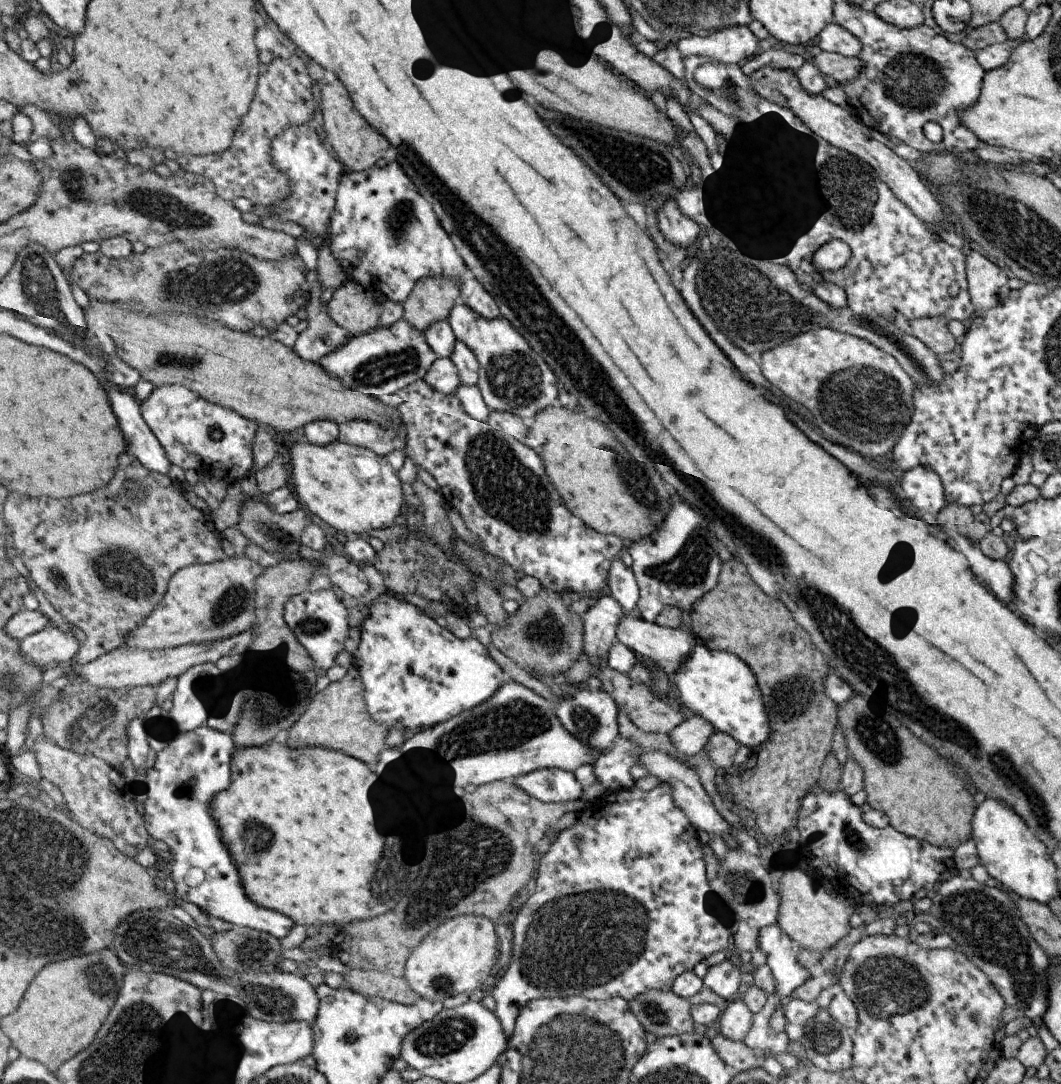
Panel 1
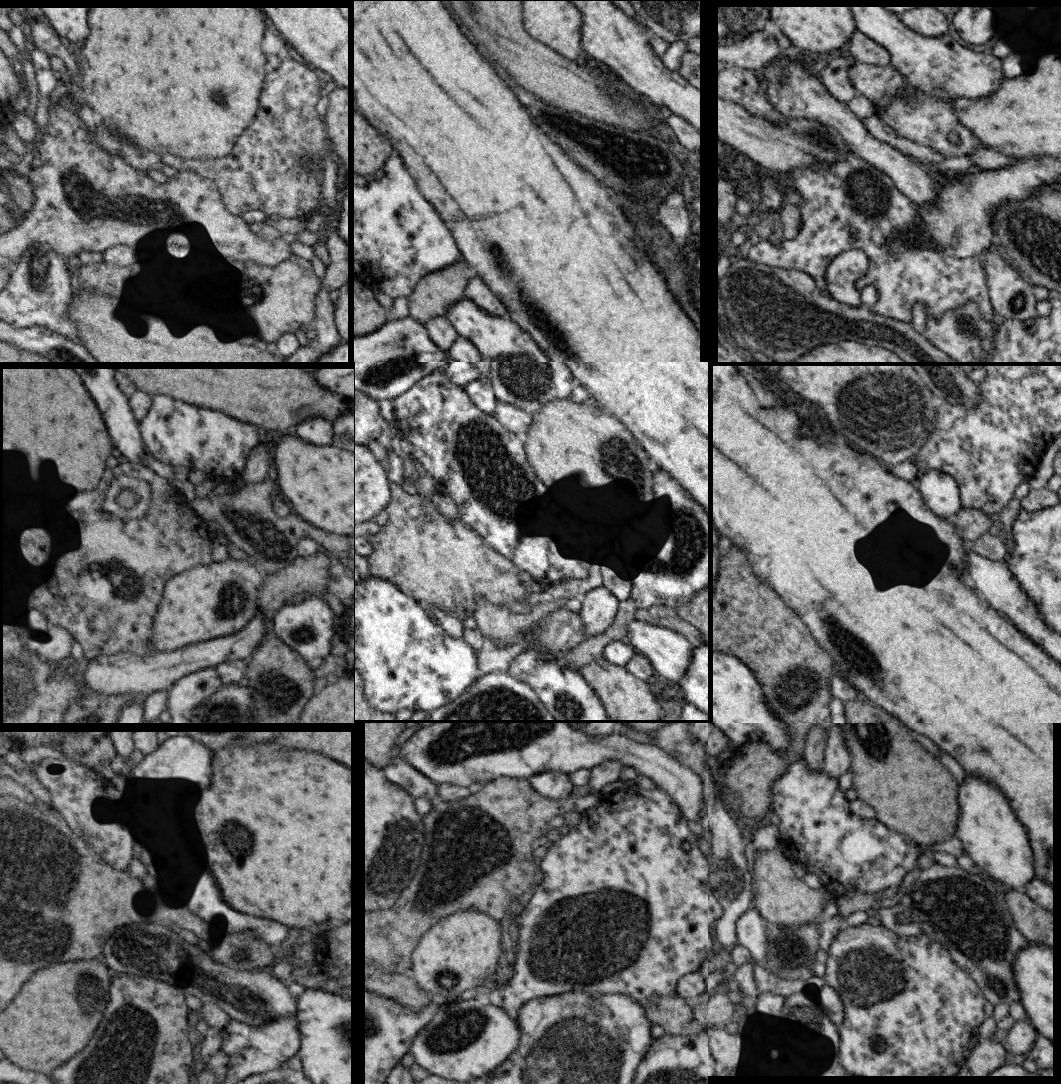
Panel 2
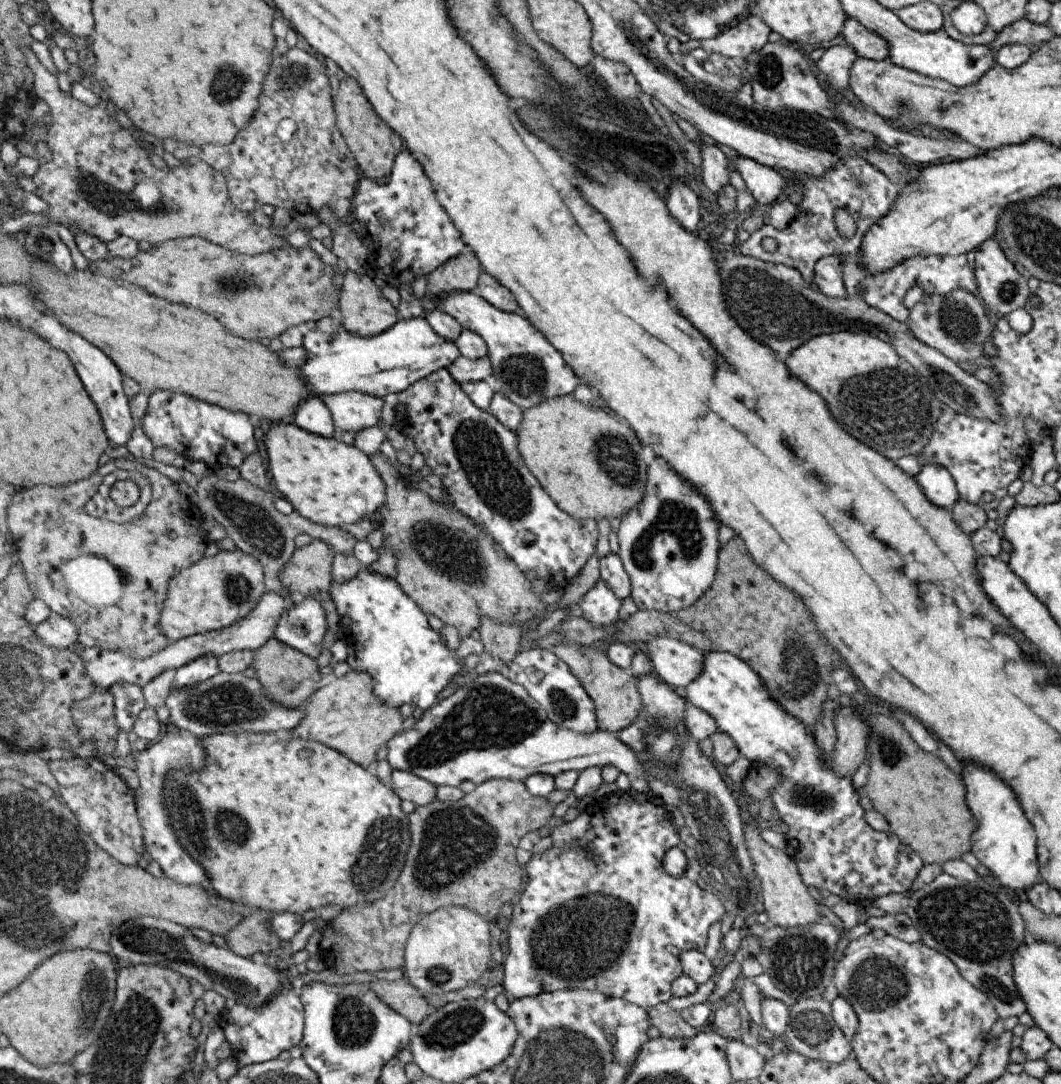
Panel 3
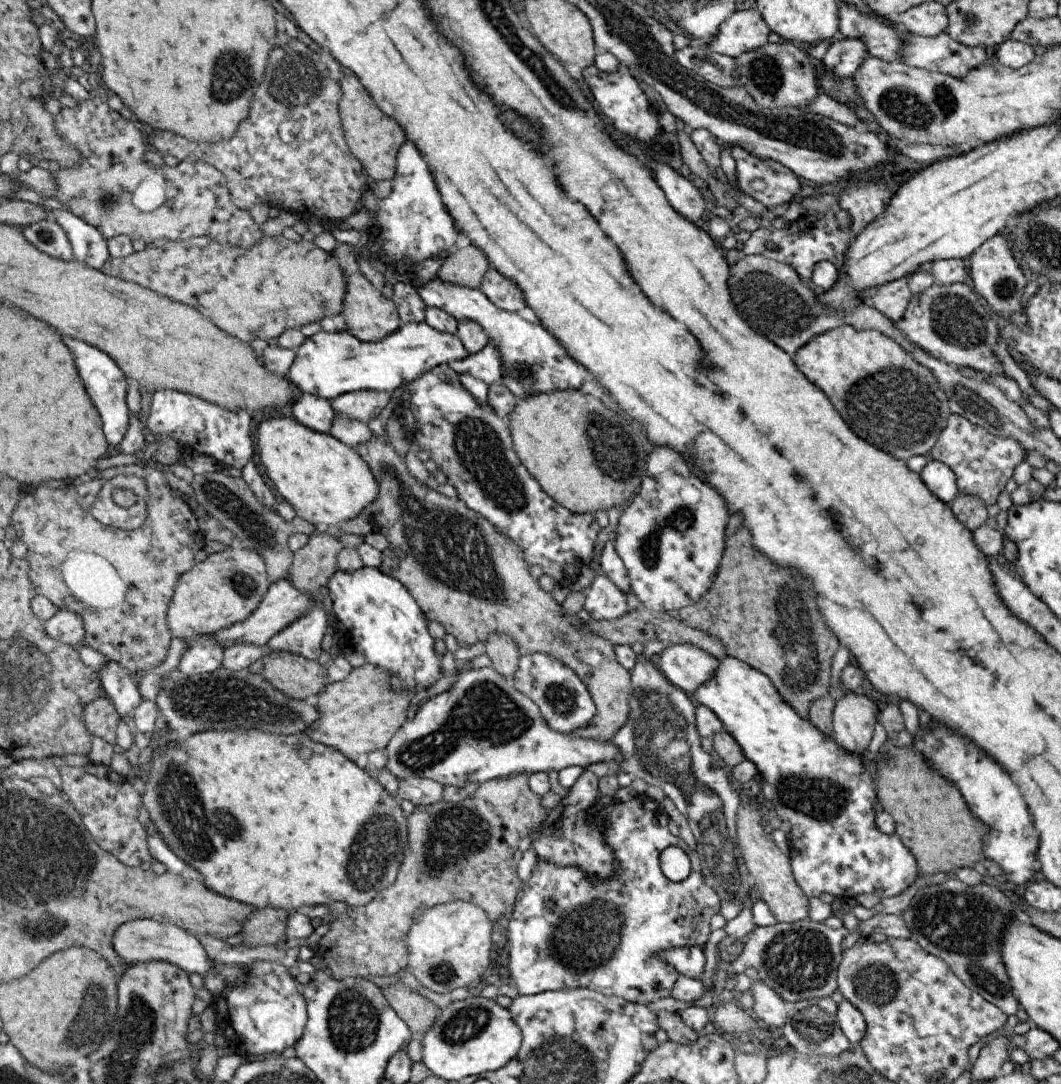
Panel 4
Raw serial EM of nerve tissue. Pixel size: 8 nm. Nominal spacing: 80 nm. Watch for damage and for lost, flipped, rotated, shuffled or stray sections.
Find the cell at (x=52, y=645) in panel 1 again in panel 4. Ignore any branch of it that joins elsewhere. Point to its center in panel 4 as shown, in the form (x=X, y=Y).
(x=68, y=628)

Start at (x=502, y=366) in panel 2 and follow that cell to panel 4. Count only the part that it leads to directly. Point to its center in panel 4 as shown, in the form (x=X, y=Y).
(x=533, y=363)

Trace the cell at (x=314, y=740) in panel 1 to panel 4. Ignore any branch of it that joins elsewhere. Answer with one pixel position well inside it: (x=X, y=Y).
(x=359, y=716)

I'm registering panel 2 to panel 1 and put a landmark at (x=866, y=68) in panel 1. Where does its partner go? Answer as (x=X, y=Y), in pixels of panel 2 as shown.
(x=886, y=77)

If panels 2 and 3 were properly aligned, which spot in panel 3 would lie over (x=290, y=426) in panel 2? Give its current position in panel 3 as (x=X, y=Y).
(x=288, y=419)

